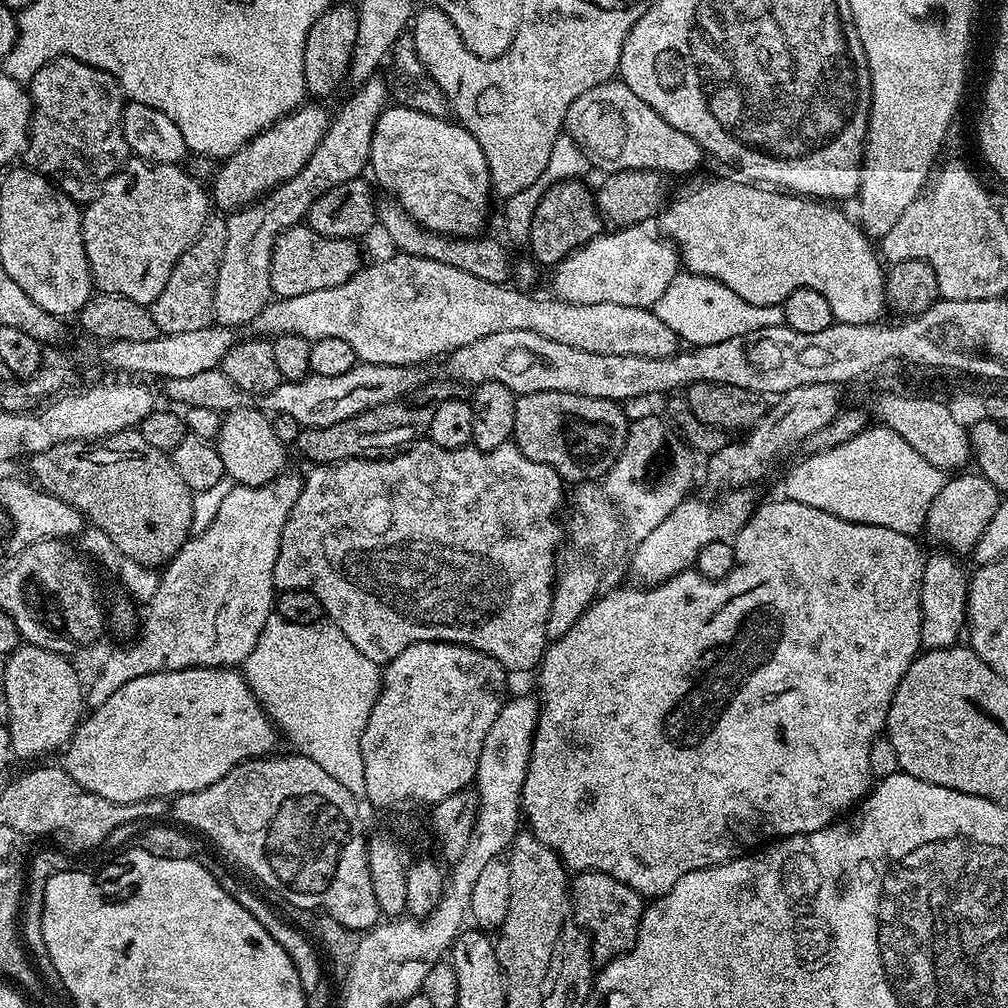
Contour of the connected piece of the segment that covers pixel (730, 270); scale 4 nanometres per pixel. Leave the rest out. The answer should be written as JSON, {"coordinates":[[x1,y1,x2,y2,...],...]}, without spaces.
{"coordinates":[[700,175,685,179,688,181,677,190,672,201,667,201,662,212,663,235,679,252,687,271,722,282,722,286,734,290,738,298,746,298,746,302,754,306,783,305,787,297,795,291,809,288,826,298,839,323,875,324,883,317,880,315,886,312,886,268,873,241,853,217,851,220,850,217,843,216,836,209,839,207,816,198,805,198,784,190,757,186,740,178,719,180,716,176]]}

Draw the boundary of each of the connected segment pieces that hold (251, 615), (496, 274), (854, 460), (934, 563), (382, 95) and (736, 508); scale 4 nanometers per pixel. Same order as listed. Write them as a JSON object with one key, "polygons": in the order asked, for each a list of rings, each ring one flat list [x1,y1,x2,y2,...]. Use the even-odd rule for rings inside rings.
{"polygons":[[[281,474,269,484,257,488,232,487,230,494,222,498,222,506,218,506,214,522,210,522,208,528,187,540,176,557,168,561,154,590,154,598,146,602,145,608,148,609,142,612,142,625,138,635,128,642,133,644,110,653,105,658,100,673,93,678,92,685,87,685,86,704,89,709,102,706,102,702,106,702,106,698,110,698,114,690,118,690,126,682,134,682,134,678,144,676,147,672,177,672,183,668,235,669,243,665,246,658,250,658,250,654,258,646,258,638,266,622,274,616,278,595,274,582,274,562,278,562,282,526,286,526,286,518,294,502,298,502,300,493,301,477,288,475]],[[387,202,379,207,378,220,381,229,384,228,389,238,397,245,396,248,404,254,427,257,444,265,462,269,472,276,488,282,505,285,512,276,512,258,507,250,496,240,482,237,446,237,440,233,427,231,414,222,408,213,394,202]],[[868,426,864,431,857,434,856,437,850,438,850,442,842,442,833,448,827,448,824,452,813,452,805,455,804,461,801,464,796,464,788,472,788,477,785,478,782,484,783,495,786,496,789,492,792,495,787,499,792,499,796,496,794,502,802,502,806,506,814,506,818,510,826,510,830,514,834,514,843,520,850,520,853,524,873,524,874,526,886,526,890,530,898,530,907,536,919,537,925,531,926,521,928,519,928,507,930,502,942,490,946,481,945,469,938,466,930,466,930,462,926,462,926,458,922,458,922,454,918,454,918,450,914,450,914,446,910,446,910,442,906,442,906,438,902,438,898,434,894,434,894,430,883,426]],[[936,550,924,562,922,574,922,630,920,642,925,649,951,648,961,639,966,628,966,613,968,611,968,581,969,573,959,564,957,557,947,550]],[[373,78,367,80,365,84,359,85,355,89,356,93,345,102,340,108,340,113,335,113,334,119,329,123,328,132,320,140,314,154,310,156,310,162,299,172,294,178,287,180,284,184,279,184,277,188,273,188,271,192,266,196,260,197,254,204,248,205,246,208,233,211,231,215,227,217,228,225,226,226,226,250,222,254,222,262,220,263,220,269,216,275,216,290,212,293,212,314,217,325,223,325,226,328,233,330,240,330,240,327,251,325,252,321,263,310,270,301,273,299,274,293,272,291,272,283,270,282,270,262,272,261,272,251,274,250,274,242,283,234,287,228,293,228,295,224,301,223,307,217,310,206,313,200,317,200,322,194,326,194,326,190,334,190,334,186,342,186,342,182,350,182,351,180,361,179,365,175,366,169,370,164,370,146,372,145,372,139,374,138,374,126,378,122,378,118,384,112,384,109,389,107,390,104,390,88,387,83,383,84,380,78]],[[728,490,723,493,721,500,716,500,713,504,707,504,704,500,694,500,694,498,684,499,676,509,672,510,669,517,660,522,660,525,652,530,644,540,634,546,632,551,632,576,636,580,641,580,641,585,655,586,674,578,679,572,687,572,695,565,698,554,702,546,710,542,719,540,731,541,746,526,746,522,752,517,754,503,748,490]]]}

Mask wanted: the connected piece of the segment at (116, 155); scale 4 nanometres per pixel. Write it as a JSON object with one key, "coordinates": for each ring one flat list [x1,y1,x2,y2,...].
{"coordinates":[[73,56,54,58,27,85,32,98,32,121,23,163,47,176,77,205,87,206,129,159,124,137,126,97,115,76]]}

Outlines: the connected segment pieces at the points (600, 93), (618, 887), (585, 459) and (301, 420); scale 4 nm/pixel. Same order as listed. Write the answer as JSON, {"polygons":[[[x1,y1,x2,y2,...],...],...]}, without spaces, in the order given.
{"polygons":[[[619,78,594,86,594,90,586,90,586,94,574,98,570,110,566,110,564,128,584,151,589,165,593,169,601,168,604,174,649,170,661,174,666,171,692,174,706,160,704,149,690,138,690,134,682,134,682,130,670,126,662,114,646,106,646,102,642,102,642,98]],[[580,870,571,877,570,891,574,901,574,915,586,929,592,942,592,959,607,962,634,946,640,929,640,919,646,907,645,897,626,882,610,878,610,874]],[[546,390,516,397,514,410,514,430,512,440,517,448,539,464,545,464,555,470,565,482,596,482,605,477,618,462,626,445,630,416,623,412,621,405,614,400,603,400,593,396,583,396,577,392,559,392]],[[357,362,353,368,346,370,346,374,338,374,334,378,309,374,302,380,283,381,277,388,259,397,258,407,265,414,290,414,290,418,294,418,301,429,330,427,343,420,353,420,369,409,408,398,406,396,424,380,419,371,419,367,411,364,378,365]]]}

